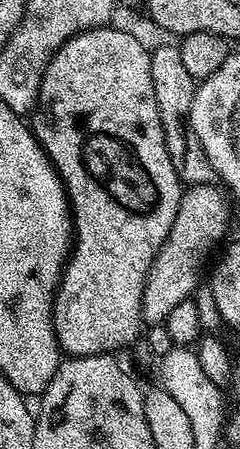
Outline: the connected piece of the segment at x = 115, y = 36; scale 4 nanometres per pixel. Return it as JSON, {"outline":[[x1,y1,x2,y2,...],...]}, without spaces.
{"outline":[[117,26,91,28,72,36,54,54,50,66,46,66,46,74,42,78,40,98,30,116,30,127,37,142,44,148,45,157,51,161,68,193,68,207,72,209,74,221,74,247,64,265,64,277,60,287,56,289,56,299,52,302,52,321,56,331,56,341,69,357,102,356,119,353,119,348,132,344,142,332,140,311,142,310,143,287,147,284,147,274,159,248,166,242,178,214,182,193,182,181,174,170,174,162,170,158,170,150,166,144,166,134,162,128,162,118,158,116,158,98,154,98,154,82,150,78,151,51,132,32,123,32]]}

